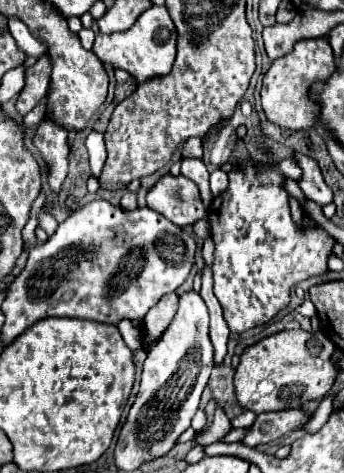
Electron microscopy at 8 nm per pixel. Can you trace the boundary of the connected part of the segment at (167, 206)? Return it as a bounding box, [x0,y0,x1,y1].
[148,176,206,226]

